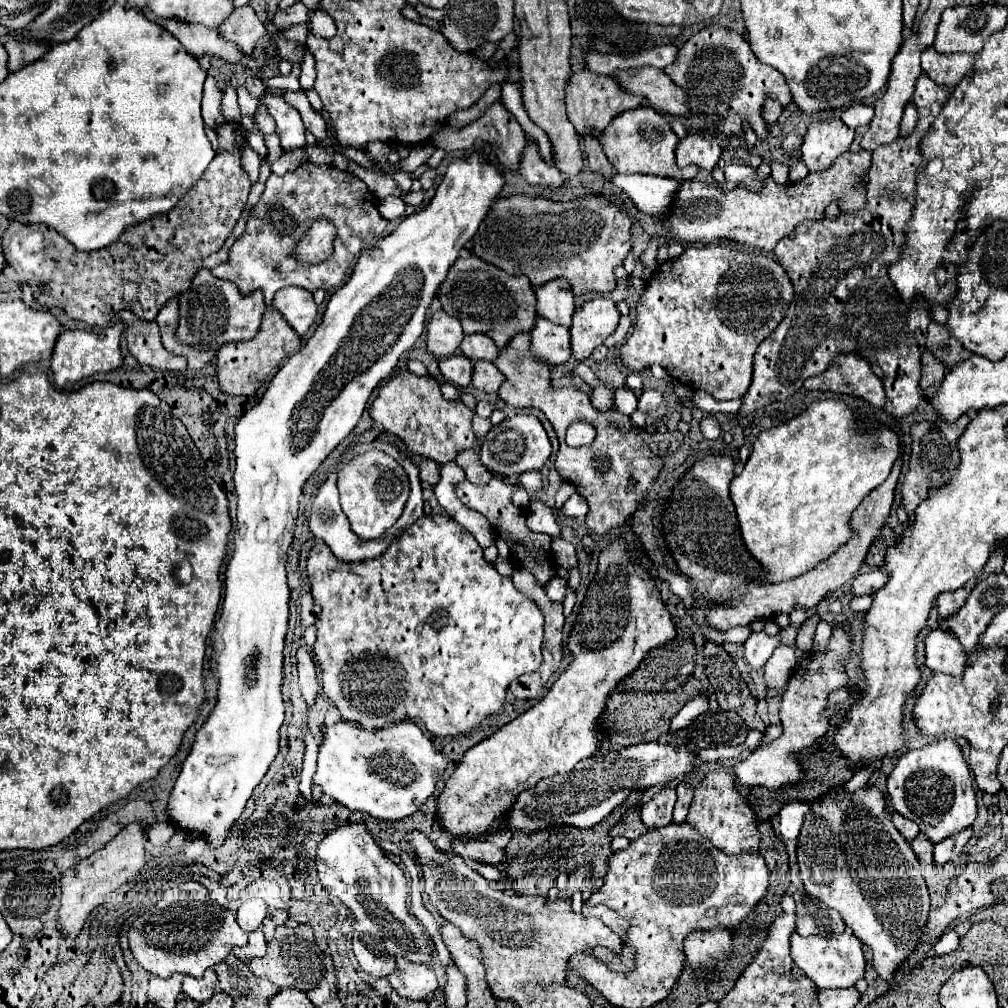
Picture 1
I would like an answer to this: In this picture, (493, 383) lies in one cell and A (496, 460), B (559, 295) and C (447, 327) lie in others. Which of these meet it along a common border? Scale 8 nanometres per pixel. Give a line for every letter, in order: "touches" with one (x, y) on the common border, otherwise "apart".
A: apart
B: apart
C: apart

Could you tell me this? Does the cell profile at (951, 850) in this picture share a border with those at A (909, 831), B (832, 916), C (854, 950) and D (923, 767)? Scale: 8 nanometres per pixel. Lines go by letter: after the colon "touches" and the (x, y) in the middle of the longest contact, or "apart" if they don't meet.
A: apart
B: apart
C: apart
D: touches (952, 835)

